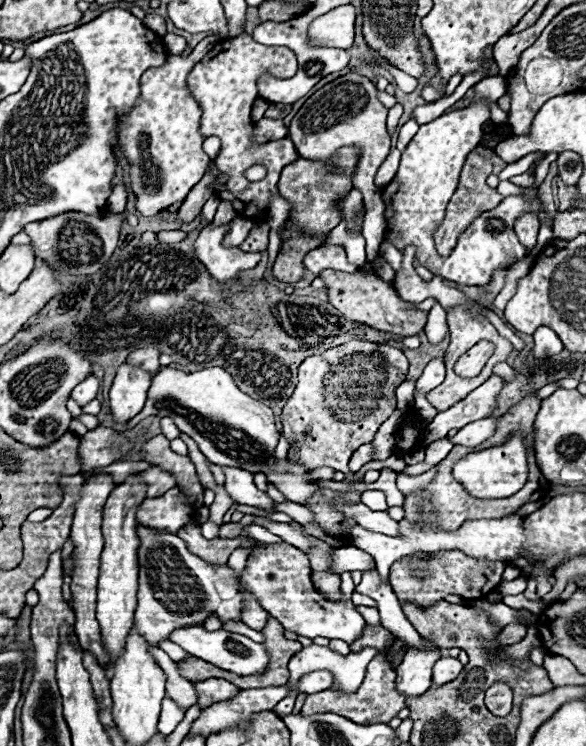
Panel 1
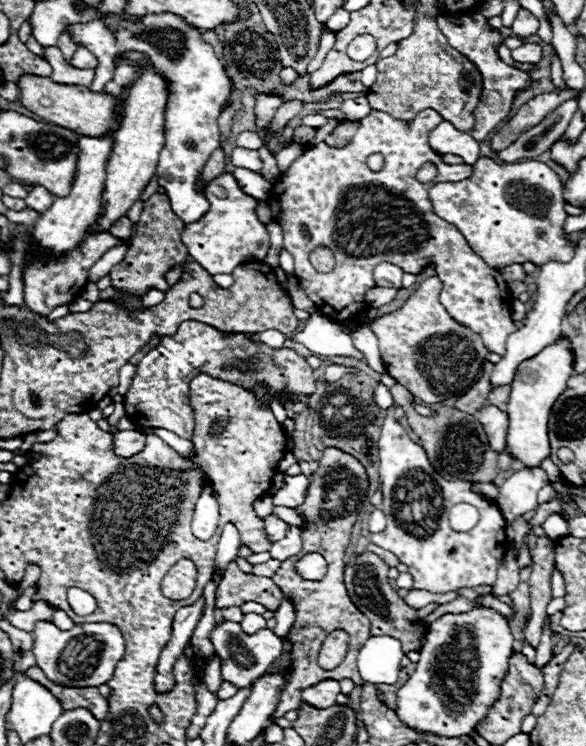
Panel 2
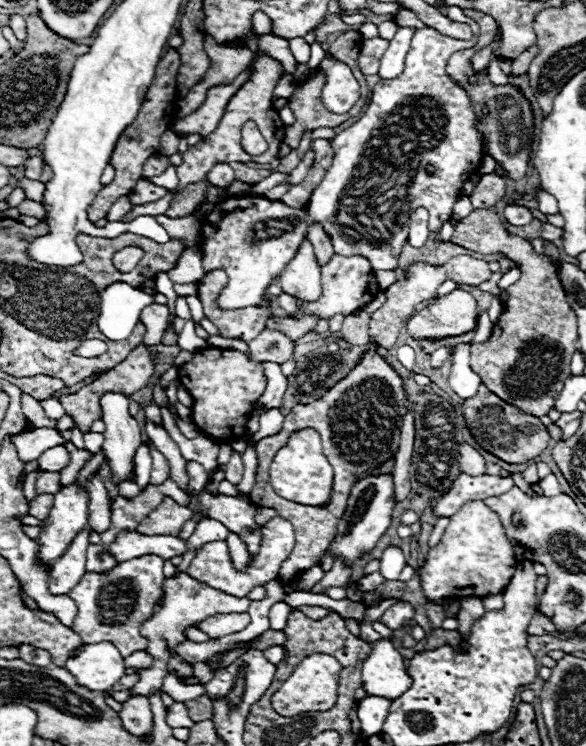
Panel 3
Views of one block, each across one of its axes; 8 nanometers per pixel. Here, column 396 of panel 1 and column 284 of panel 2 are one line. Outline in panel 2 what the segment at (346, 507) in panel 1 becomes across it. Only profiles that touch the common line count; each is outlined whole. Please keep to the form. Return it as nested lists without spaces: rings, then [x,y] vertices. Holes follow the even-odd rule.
[[[268,516],[266,534],[268,534],[270,542],[278,542],[278,540],[282,540],[282,536],[286,534],[286,522],[282,522],[282,520],[276,518],[276,516]]]

